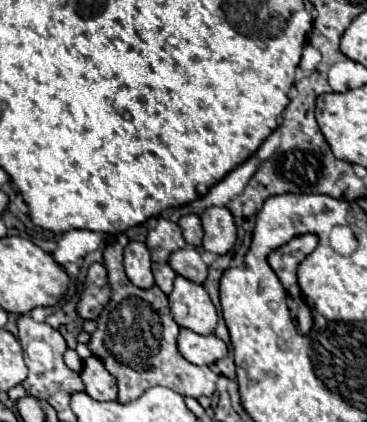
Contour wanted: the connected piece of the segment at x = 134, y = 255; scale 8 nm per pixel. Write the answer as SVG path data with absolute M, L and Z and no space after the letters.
M130 241L124 249L124 267L128 279L140 287L140 289L150 289L156 281L152 275L152 261L150 261L150 251L146 249L144 243L140 241Z

